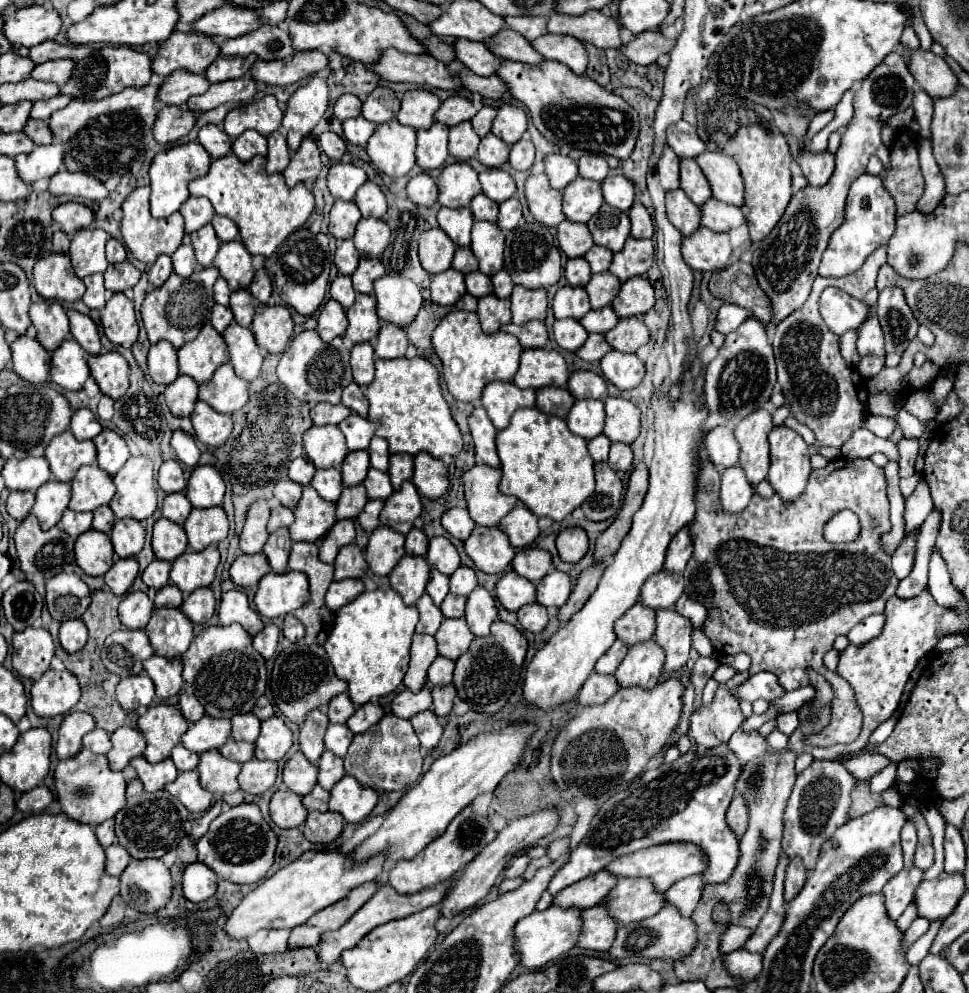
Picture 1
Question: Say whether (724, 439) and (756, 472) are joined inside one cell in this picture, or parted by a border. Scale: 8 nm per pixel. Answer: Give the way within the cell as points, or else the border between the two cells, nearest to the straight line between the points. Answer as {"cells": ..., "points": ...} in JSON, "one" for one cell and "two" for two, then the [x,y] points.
{"cells":"two","points":[[734,424],[734,432],[736,438],[738,439],[738,442],[740,443],[739,465]]}

